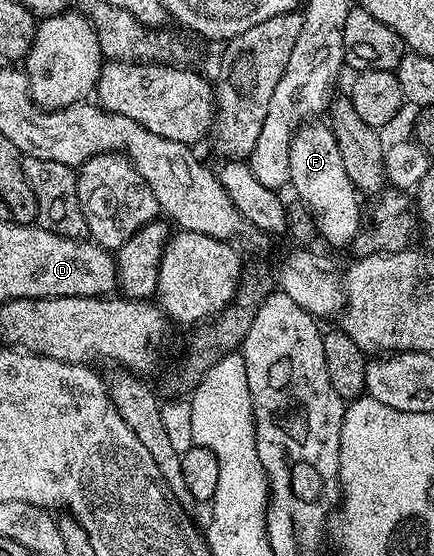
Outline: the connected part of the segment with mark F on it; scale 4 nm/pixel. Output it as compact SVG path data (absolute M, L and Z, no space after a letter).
M304 123L292 134L290 147L290 185L296 188L301 202L316 221L316 232L325 237L332 245L351 246L362 228L362 209L358 191L346 175L346 167L342 163L342 154L338 151L338 143L334 139L331 128L324 125L308 125Z

